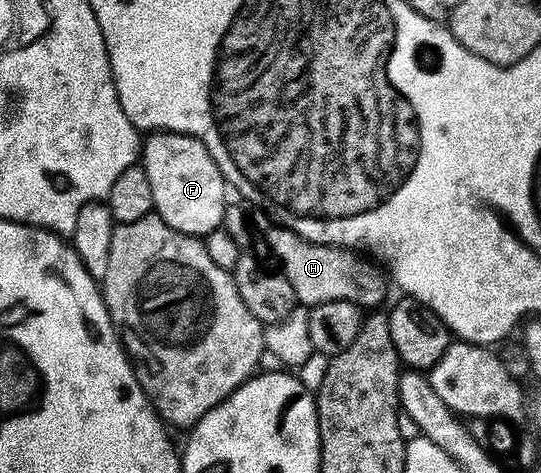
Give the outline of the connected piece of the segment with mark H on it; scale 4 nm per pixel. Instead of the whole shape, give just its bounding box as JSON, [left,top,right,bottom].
[266,226,388,309]

